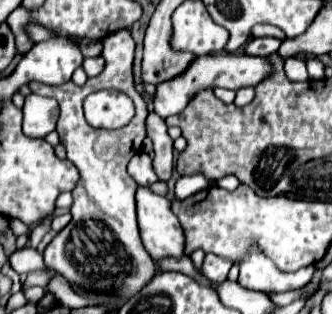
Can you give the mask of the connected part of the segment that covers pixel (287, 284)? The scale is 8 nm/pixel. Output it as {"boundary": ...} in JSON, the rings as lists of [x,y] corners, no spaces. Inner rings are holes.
{"boundary":[[[257,248],[251,250],[251,254],[241,262],[239,272],[239,284],[251,290],[265,290],[265,292],[287,292],[305,286],[313,276],[315,266],[301,268],[297,272],[285,274],[271,264],[269,258],[265,258]]]}

